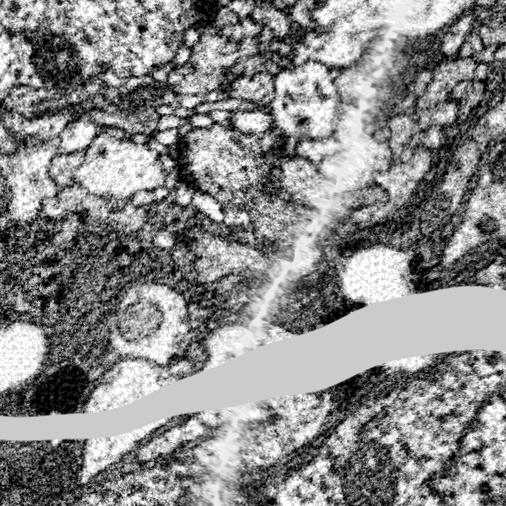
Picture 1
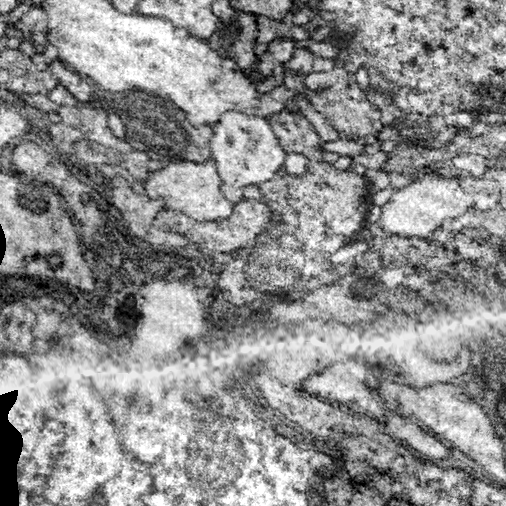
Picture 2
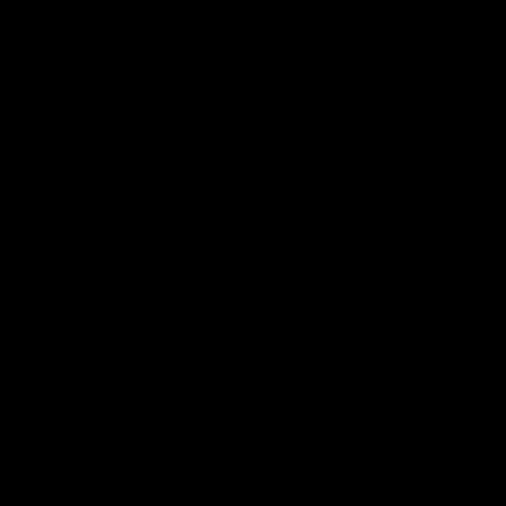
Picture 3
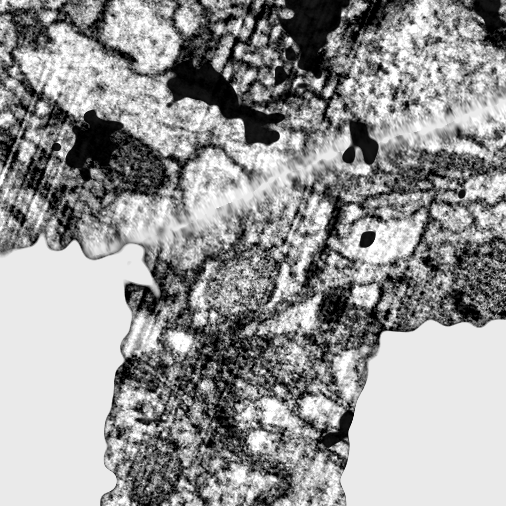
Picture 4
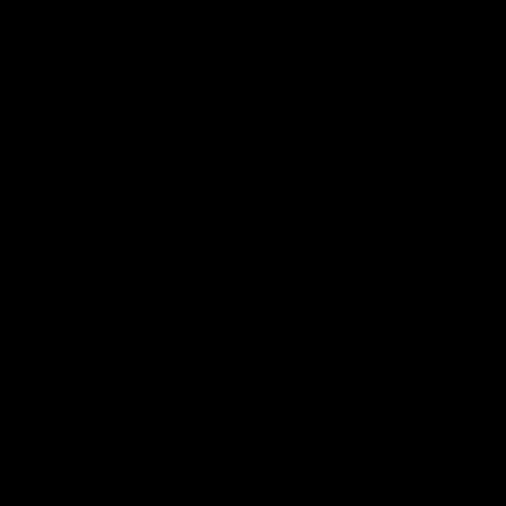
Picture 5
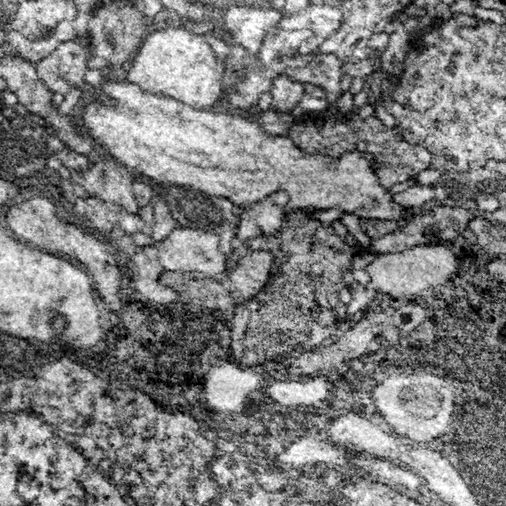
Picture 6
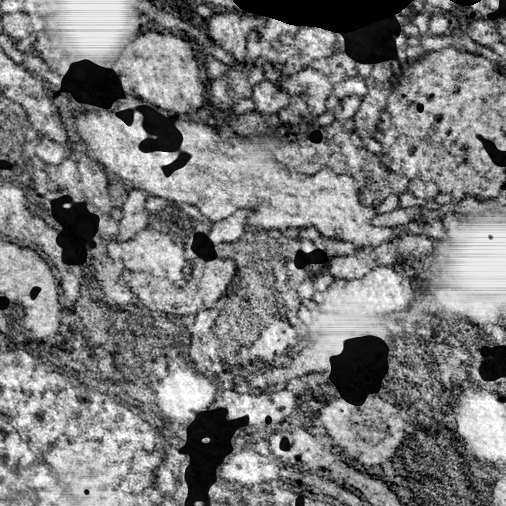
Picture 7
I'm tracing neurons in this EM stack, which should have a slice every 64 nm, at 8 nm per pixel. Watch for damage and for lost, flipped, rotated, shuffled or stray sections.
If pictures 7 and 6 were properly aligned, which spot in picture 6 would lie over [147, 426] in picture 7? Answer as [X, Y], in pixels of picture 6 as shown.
[198, 421]

